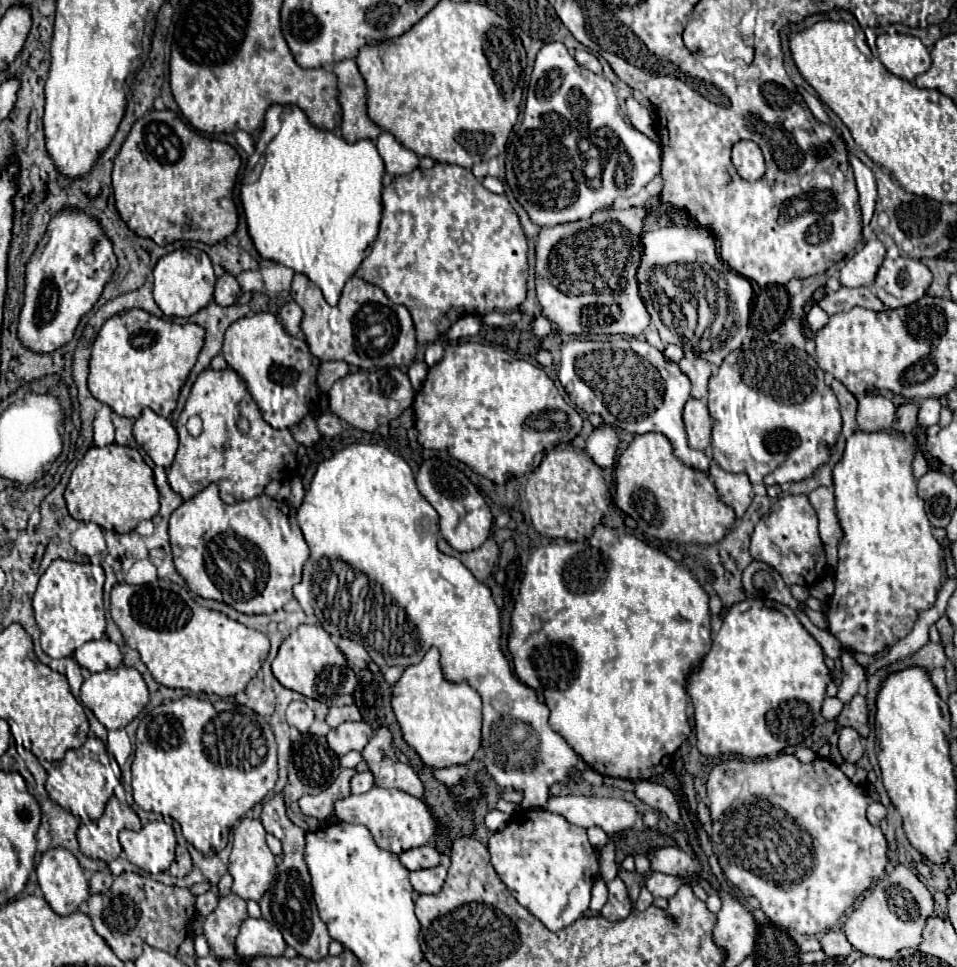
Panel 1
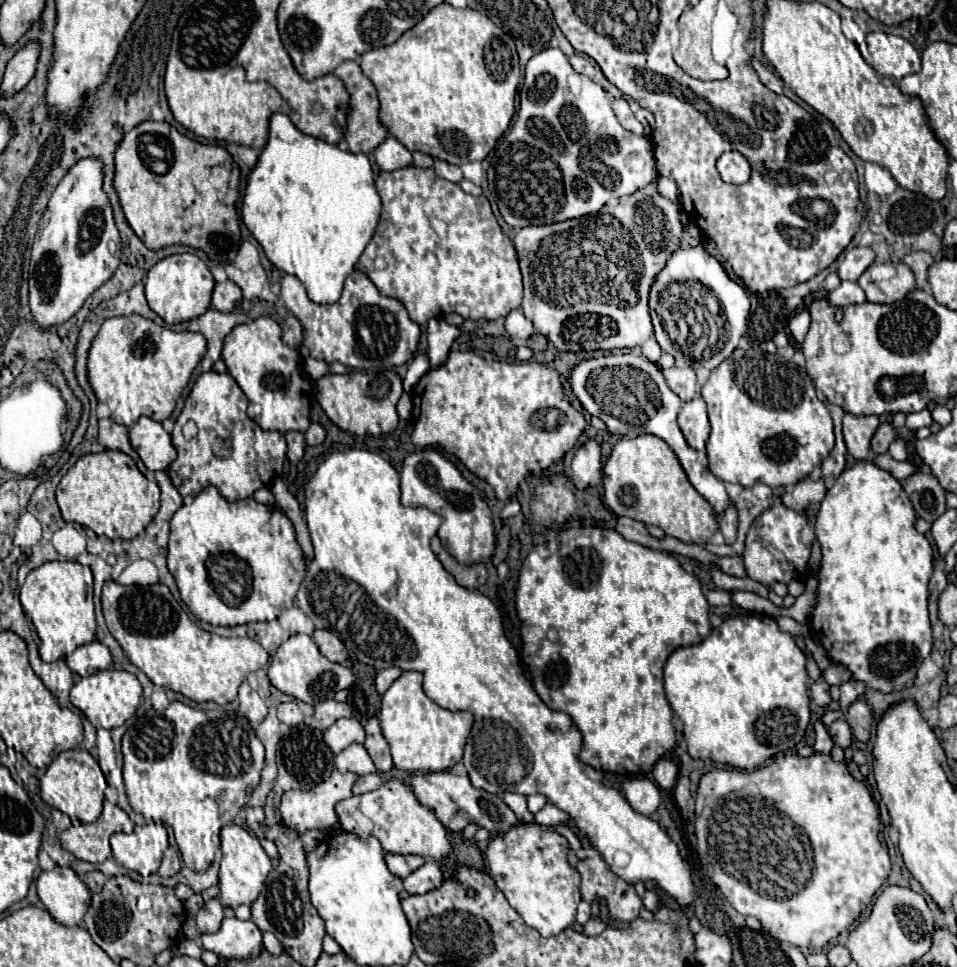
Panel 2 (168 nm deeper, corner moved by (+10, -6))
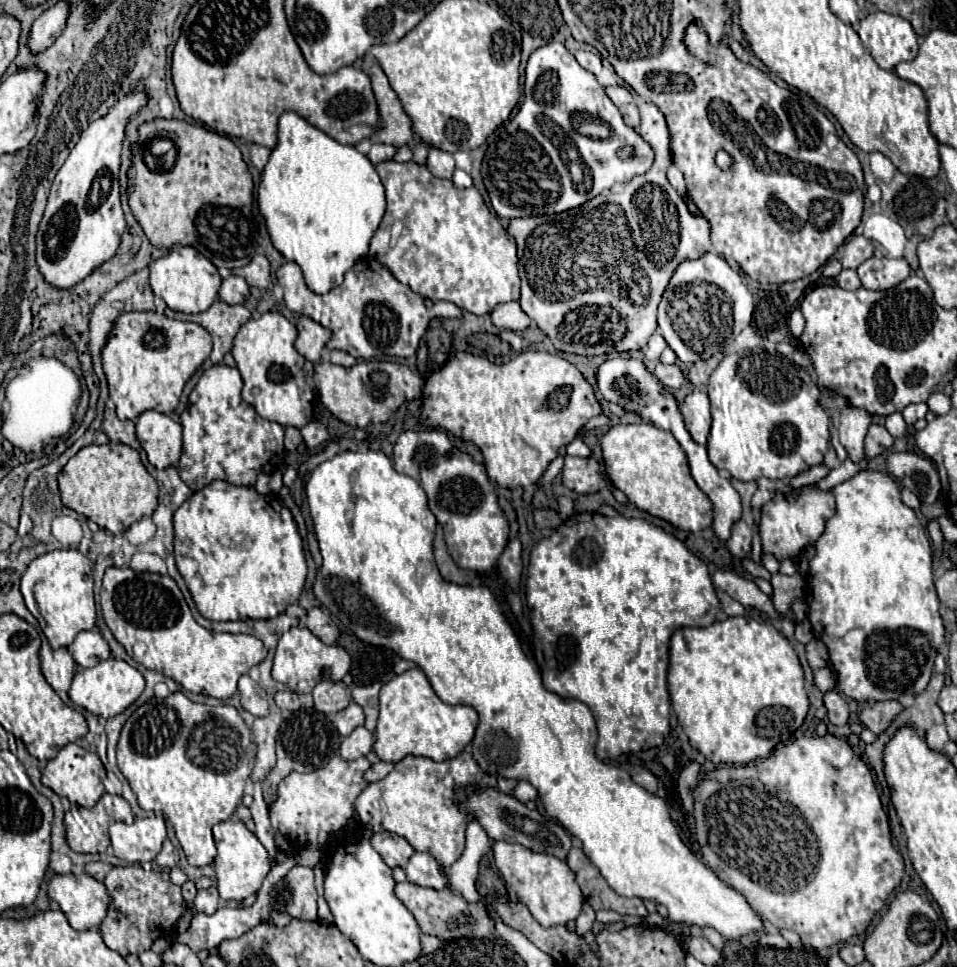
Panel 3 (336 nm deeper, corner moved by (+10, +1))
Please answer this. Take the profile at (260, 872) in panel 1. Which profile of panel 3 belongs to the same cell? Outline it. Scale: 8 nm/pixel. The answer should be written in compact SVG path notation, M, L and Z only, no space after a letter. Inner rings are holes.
M231 817L227 821L221 821L213 827L213 837L217 845L217 857L215 857L215 875L217 875L217 889L219 897L223 901L241 901L253 893L259 891L263 885L263 879L271 871L271 861L261 845L261 841L245 827L245 823L239 817Z

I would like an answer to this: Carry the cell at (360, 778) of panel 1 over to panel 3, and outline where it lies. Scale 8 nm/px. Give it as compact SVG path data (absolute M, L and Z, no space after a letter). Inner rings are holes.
M379 761L379 763L375 763L375 765L371 765L367 771L365 771L365 781L367 783L373 783L373 781L379 781L379 779L383 779L389 771L393 769L393 765L391 763L385 763L385 761Z

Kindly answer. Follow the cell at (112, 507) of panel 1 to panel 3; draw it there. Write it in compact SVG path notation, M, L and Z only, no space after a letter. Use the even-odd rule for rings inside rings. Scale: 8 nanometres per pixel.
M107 443L83 447L73 455L59 473L59 491L65 507L95 521L101 529L119 535L141 517L153 515L159 489L135 449L123 443Z

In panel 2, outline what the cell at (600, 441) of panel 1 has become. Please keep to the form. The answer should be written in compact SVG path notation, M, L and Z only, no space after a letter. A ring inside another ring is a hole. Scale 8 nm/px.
M589 440L583 444L571 462L571 482L579 488L597 488L601 484L601 468L599 468L599 444L595 440Z

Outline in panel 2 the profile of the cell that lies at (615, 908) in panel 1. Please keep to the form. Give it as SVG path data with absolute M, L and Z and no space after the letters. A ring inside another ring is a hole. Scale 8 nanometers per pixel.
M591 918L583 930L587 936L599 936L605 930L605 922L601 918Z

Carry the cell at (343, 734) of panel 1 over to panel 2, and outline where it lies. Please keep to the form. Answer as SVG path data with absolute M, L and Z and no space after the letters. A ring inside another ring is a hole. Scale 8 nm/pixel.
M341 718L323 734L325 744L331 748L331 752L339 754L353 742L365 740L365 730L357 718Z

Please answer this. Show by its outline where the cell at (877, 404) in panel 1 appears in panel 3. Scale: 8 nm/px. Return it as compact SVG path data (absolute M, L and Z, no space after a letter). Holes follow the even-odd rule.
M851 405L841 409L839 437L853 461L861 461L865 455L865 435L871 425L871 415L865 409L855 409Z

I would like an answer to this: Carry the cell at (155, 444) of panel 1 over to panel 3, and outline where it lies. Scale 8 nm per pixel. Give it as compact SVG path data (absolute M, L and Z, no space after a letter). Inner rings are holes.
M145 411L137 419L137 439L145 449L149 463L157 469L165 469L181 455L181 425L169 415L157 411Z

